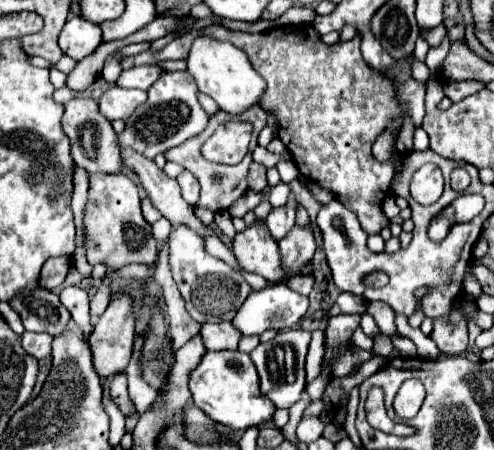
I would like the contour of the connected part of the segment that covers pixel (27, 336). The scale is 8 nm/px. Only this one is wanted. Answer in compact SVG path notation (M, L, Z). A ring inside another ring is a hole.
M23 333L23 349L35 357L35 359L43 359L51 353L51 341L53 337L47 333Z

